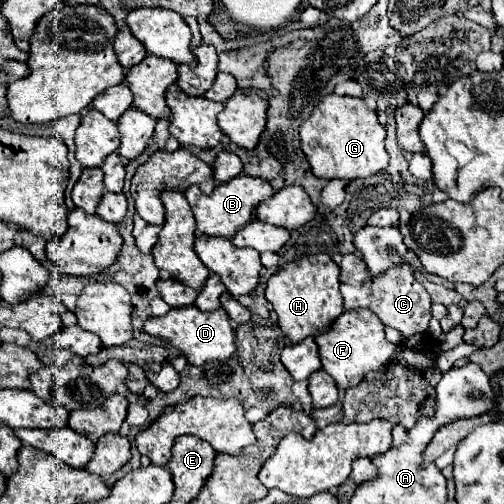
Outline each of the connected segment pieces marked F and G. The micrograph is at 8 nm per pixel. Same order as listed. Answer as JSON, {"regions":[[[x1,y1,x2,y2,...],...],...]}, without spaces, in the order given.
{"regions":[[[366,308,340,314,328,328,328,332,316,336,316,344,320,348,322,368,334,378,338,390,358,386,368,372,384,366,392,358,392,352,396,352,396,346,384,338,384,324,380,322,380,318]],[[324,96,310,118,300,126,300,146,306,154,314,176,318,178,340,178,356,180,378,174,388,166,388,152,384,150,386,130,378,122,374,110,370,110,362,98,354,96]]]}

